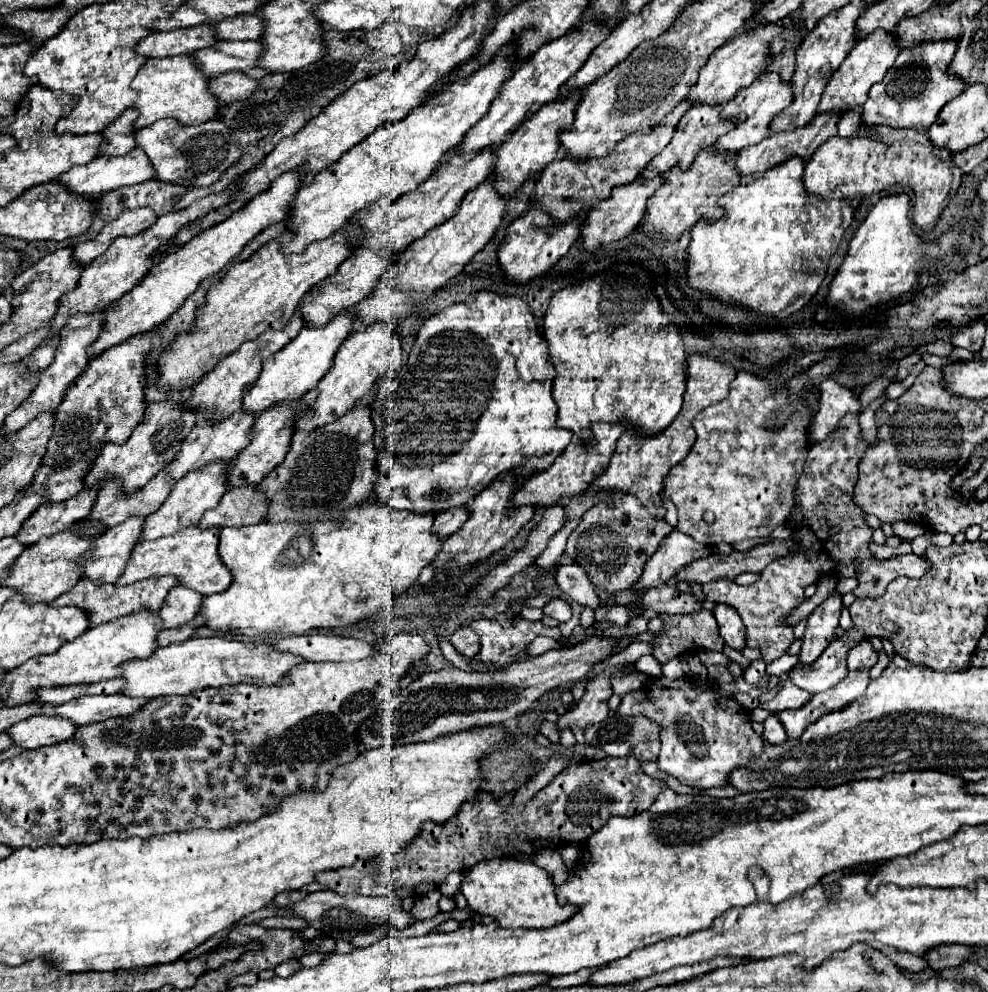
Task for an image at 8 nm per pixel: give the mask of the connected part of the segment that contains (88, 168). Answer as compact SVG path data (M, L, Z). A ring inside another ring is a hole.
M135 148L125 156L99 156L89 164L73 166L59 180L77 194L99 196L101 192L109 192L109 190L115 190L115 188L121 188L121 186L141 184L141 182L147 182L151 178L155 178L155 168L151 168L151 160L147 160L147 154L141 148Z

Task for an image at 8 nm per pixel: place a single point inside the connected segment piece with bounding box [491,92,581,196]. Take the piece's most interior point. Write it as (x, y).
(534, 144)

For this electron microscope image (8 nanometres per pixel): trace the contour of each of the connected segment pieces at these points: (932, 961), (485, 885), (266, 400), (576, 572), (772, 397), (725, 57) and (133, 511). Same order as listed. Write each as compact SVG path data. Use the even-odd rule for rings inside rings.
M945 944L939 948L931 948L931 952L927 956L923 956L927 960L927 966L933 970L945 970L945 968L955 968L961 966L961 960L967 960L971 954L971 950L967 946L961 944Z
M493 858L475 864L463 880L461 890L471 910L481 916L493 916L503 928L551 928L577 912L575 904L557 902L555 884L543 868L513 858Z
M345 314L335 316L329 324L321 328L303 328L299 336L291 340L279 354L271 356L271 360L263 360L263 372L259 374L255 384L247 388L243 396L243 408L247 408L247 412L255 412L257 416L259 412L275 404L299 400L305 392L315 388L317 382L327 374L327 370L333 364L337 348L349 336L351 328L353 328L353 320Z
M561 564L555 576L557 586L575 602L591 608L599 608L597 594L587 572L579 564Z
M737 372L735 380L729 386L729 396L705 408L703 412L699 412L699 416L695 416L693 420L693 428L697 432L695 446L689 452L689 456L669 472L661 492L663 498L671 500L677 506L679 532L685 532L697 542L715 546L719 542L731 544L745 538L769 536L775 526L787 520L793 506L793 490L799 476L803 474L803 464L809 448L807 428L811 424L809 416L811 400L807 400L807 404L801 406L799 414L795 414L787 426L783 426L779 432L775 430L771 432L763 426L763 422L767 422L773 416L775 408L781 408L785 404L787 396L783 394L785 392L783 386L785 380L781 378L761 378L749 372ZM705 510L711 510L715 514L713 524L707 524L703 520Z
M765 24L761 28L755 28L753 32L741 32L733 40L729 40L725 46L717 48L717 52L711 54L709 62L701 68L697 84L691 86L687 100L701 102L709 106L725 104L727 100L733 100L739 88L747 88L753 84L753 80L759 78L759 72L771 62L769 56L769 42L771 38L779 36L783 32L783 24Z
M159 472L145 488L137 490L131 496L117 496L121 484L117 482L107 482L107 488L101 488L91 514L73 526L73 530L83 528L85 522L101 522L103 528L113 528L115 524L121 524L123 520L127 520L127 516L149 516L151 512L155 512L165 498L171 492L171 480L165 478L163 472Z

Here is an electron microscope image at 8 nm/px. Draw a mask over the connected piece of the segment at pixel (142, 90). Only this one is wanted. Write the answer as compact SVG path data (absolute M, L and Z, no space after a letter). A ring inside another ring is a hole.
M171 56L163 60L149 58L131 82L131 88L139 94L133 108L141 112L139 120L135 122L135 128L151 126L153 122L163 118L175 118L185 126L195 126L217 118L221 104L217 96L209 90L209 82L211 78L203 76L203 72L195 68L195 60L191 60L191 56Z

